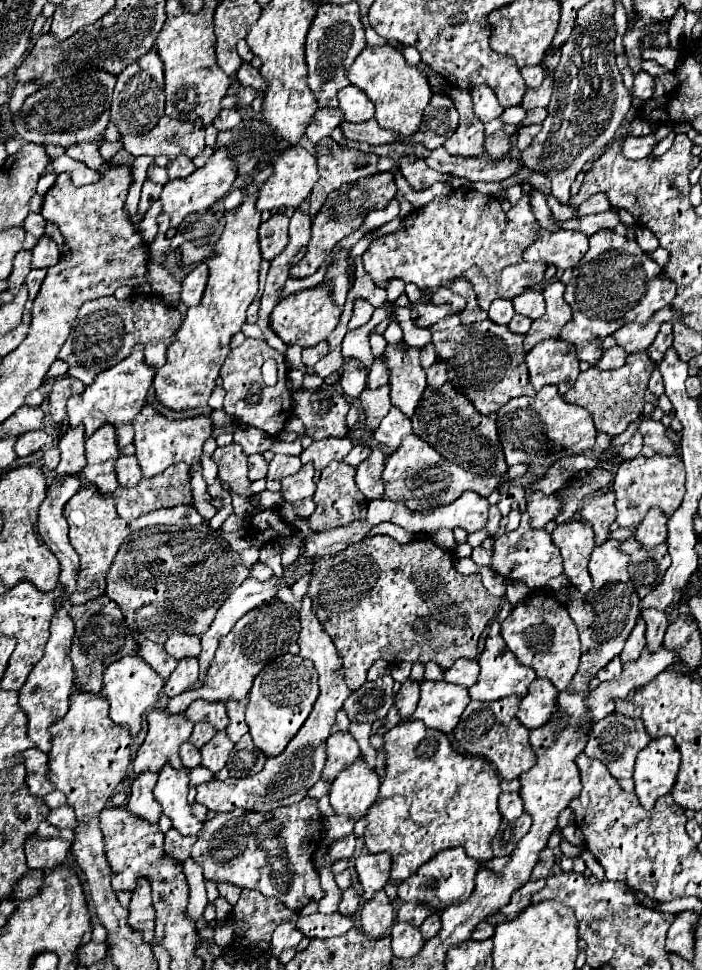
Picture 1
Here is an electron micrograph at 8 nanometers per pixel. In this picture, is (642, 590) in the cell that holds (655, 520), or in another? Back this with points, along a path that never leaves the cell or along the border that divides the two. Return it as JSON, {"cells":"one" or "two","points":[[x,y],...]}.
{"cells":"two","points":[[633,535],[634,539],[646,551],[666,543]]}

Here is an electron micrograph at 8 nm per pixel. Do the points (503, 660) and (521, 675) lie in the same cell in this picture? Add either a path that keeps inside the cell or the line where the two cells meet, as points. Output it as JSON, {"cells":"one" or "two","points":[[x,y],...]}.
{"cells":"one","points":[[511,668]]}

